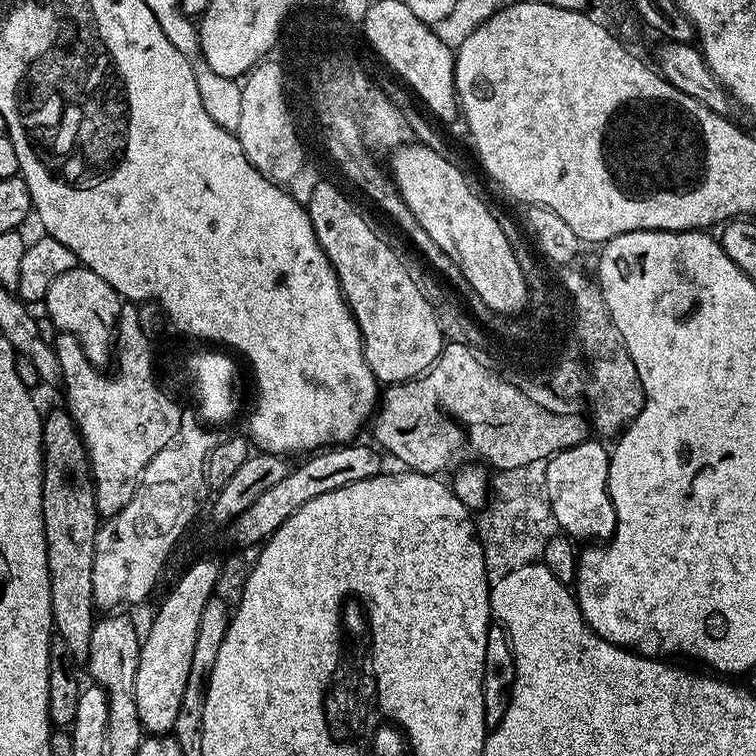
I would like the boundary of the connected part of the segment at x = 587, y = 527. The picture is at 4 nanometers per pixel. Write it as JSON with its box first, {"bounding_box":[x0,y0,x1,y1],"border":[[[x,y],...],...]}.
{"bounding_box":[546,438,616,542],"border":[[[589,438],[578,446],[555,452],[546,461],[546,494],[556,527],[576,542],[607,542],[616,532],[616,507],[608,492],[610,452],[595,439]]]}

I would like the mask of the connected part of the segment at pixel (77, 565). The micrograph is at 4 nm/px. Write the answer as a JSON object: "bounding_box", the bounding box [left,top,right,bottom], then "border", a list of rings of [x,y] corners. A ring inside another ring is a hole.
{"bounding_box":[42,411,102,658],"border":[[[67,411],[52,412],[43,417],[42,438],[44,439],[44,481],[42,482],[42,522],[44,523],[44,537],[48,543],[48,573],[50,574],[50,602],[52,603],[52,622],[55,635],[58,635],[70,646],[70,655],[73,658],[87,657],[90,650],[90,634],[94,630],[98,619],[98,609],[94,602],[94,542],[96,541],[96,531],[100,529],[102,517],[96,511],[96,486],[92,475],[92,463],[88,461],[88,451],[84,445],[84,440],[80,437],[80,431],[76,428]]]}

